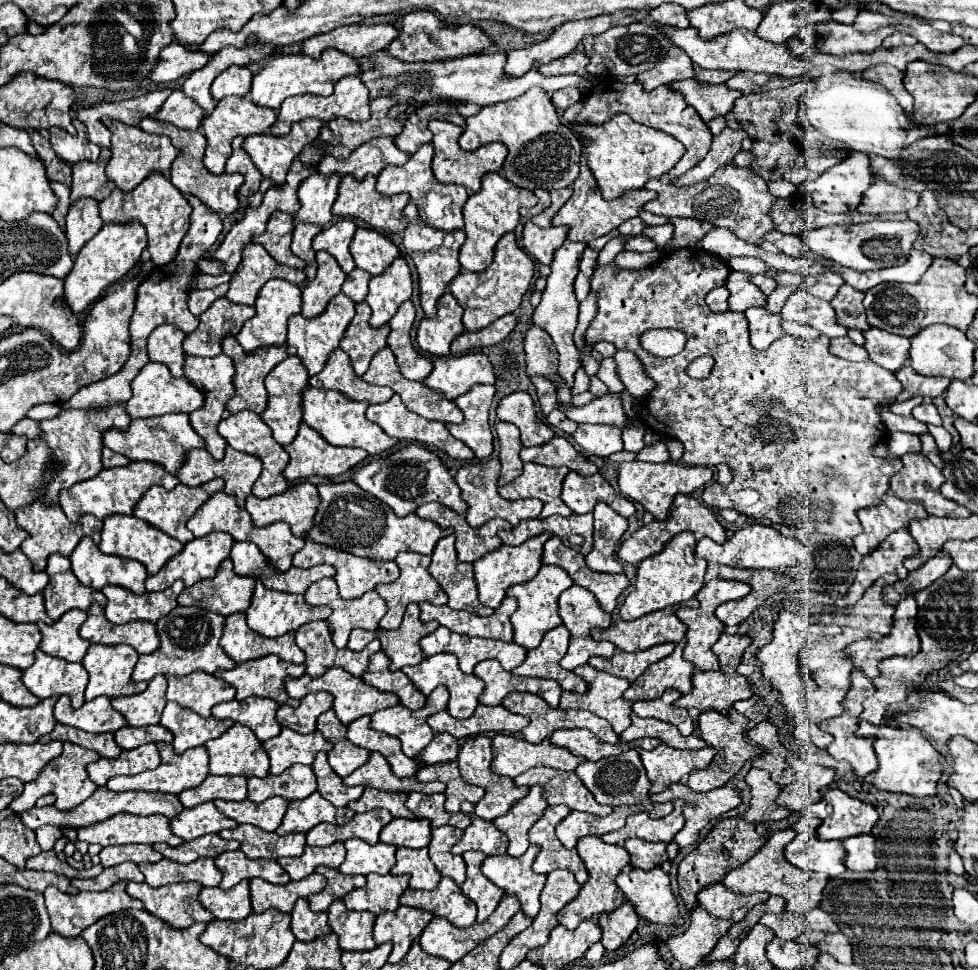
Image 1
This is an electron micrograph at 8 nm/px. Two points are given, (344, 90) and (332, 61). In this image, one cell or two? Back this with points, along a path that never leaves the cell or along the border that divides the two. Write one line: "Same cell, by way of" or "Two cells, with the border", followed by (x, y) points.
Two cells, with the border (277, 111), (284, 103), (284, 100), (290, 96), (297, 96), (298, 94), (331, 96), (338, 80), (342, 80), (346, 76), (359, 76)

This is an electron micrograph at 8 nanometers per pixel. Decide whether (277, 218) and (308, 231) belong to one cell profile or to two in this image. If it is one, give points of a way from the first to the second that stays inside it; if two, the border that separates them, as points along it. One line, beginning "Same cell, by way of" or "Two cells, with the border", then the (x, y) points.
Two cells, with the border (295, 225), (291, 249), (292, 252), (296, 254), (296, 256), (298, 256), (298, 258), (303, 259), (303, 261), (307, 264), (307, 268), (304, 270)

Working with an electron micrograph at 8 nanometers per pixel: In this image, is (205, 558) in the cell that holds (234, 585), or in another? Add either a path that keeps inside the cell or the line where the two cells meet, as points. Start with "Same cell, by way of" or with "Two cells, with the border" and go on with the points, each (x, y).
Two cells, with the border (185, 587), (193, 586), (200, 580), (214, 578), (220, 564), (229, 557)

